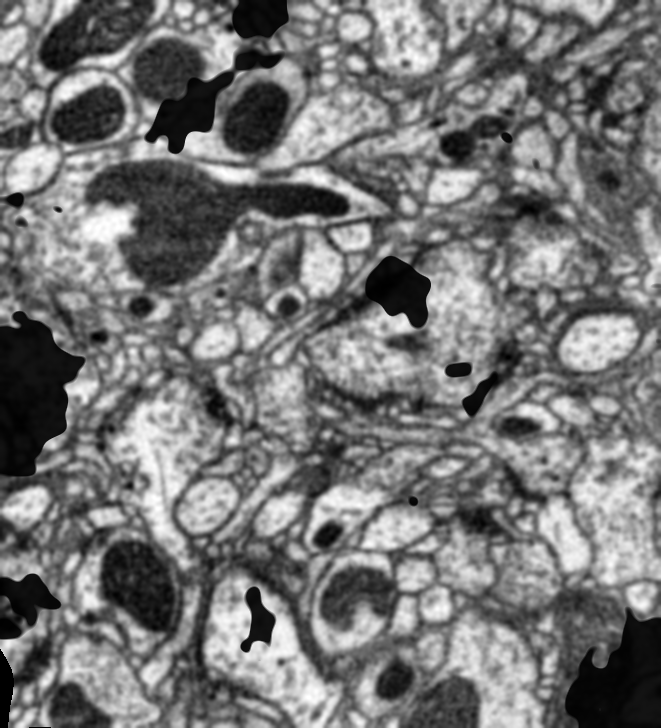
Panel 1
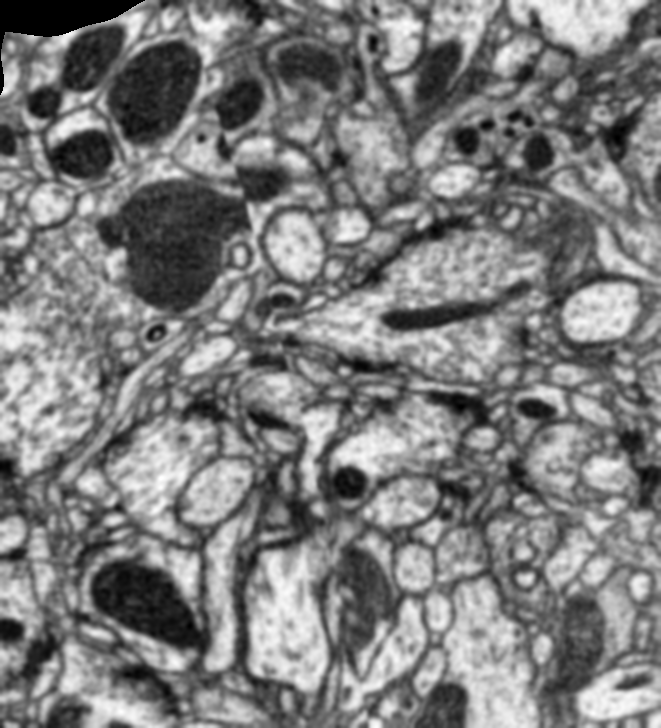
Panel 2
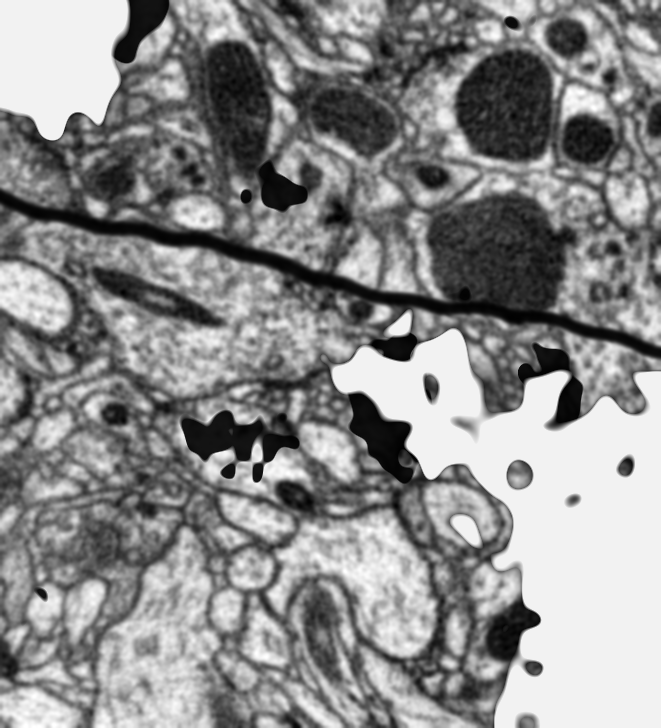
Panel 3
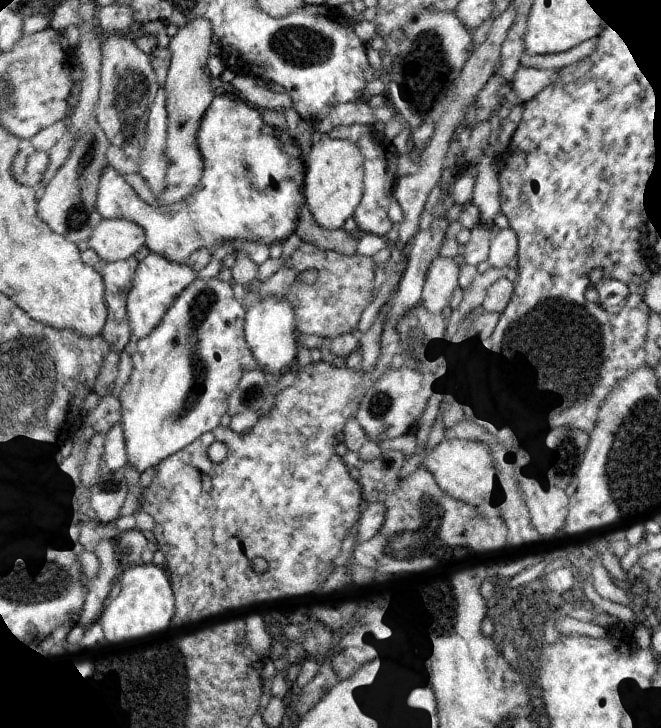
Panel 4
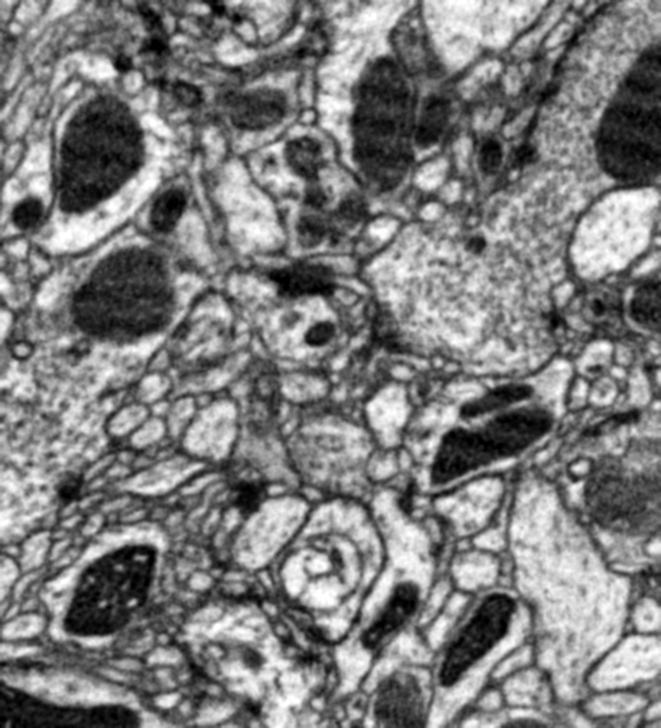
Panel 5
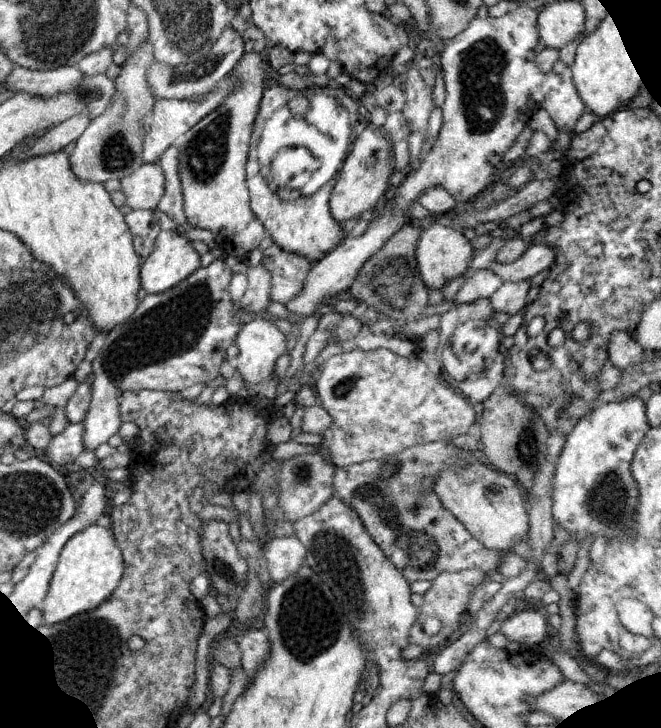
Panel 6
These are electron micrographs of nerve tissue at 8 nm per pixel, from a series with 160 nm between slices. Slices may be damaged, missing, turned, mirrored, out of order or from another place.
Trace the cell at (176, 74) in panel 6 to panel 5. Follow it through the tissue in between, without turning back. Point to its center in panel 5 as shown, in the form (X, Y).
(409, 648)

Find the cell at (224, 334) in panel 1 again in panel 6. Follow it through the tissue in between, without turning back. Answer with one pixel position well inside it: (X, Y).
(442, 254)

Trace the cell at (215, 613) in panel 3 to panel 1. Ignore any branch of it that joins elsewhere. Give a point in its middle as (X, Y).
(436, 608)

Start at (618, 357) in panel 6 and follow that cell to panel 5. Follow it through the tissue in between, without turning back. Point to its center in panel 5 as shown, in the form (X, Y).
(15, 285)

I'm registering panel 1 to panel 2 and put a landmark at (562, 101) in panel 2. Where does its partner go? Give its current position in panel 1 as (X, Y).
(554, 103)

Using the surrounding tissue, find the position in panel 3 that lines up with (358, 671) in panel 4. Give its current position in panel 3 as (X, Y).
(136, 93)

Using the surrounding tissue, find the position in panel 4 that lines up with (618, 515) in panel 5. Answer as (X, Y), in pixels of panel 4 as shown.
(11, 354)

